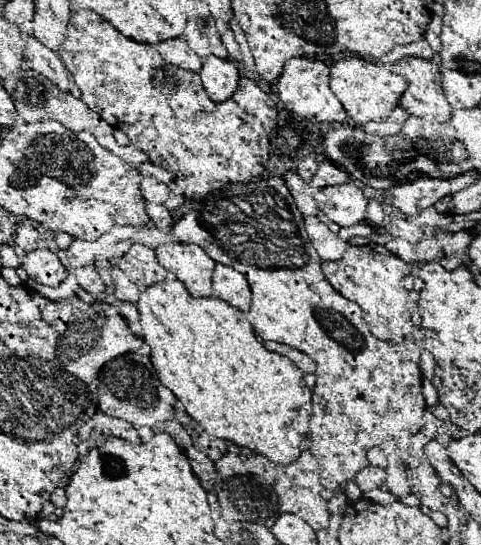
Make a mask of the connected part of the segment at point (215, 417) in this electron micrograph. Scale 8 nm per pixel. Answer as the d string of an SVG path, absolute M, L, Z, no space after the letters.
M163 281L147 287L137 301L137 309L141 335L151 349L151 363L159 381L183 403L185 413L205 431L241 447L249 447L253 453L263 455L275 465L289 465L311 447L309 417L313 407L305 373L285 355L267 351L237 309L217 297L193 297L185 291L181 281Z

